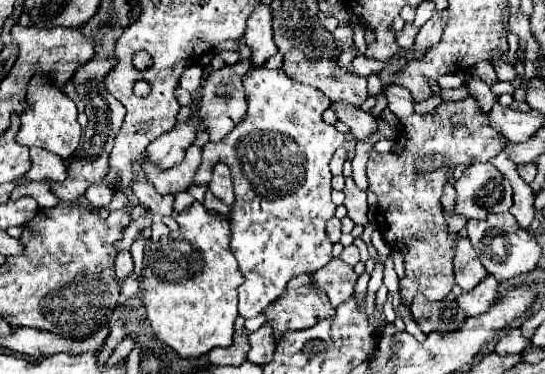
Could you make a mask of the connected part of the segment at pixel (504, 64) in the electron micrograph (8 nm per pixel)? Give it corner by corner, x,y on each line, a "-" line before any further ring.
505,57
493,61
493,65
495,65
495,71
497,71
497,79
499,79
499,81
513,81
513,79
517,77
515,67
513,67

